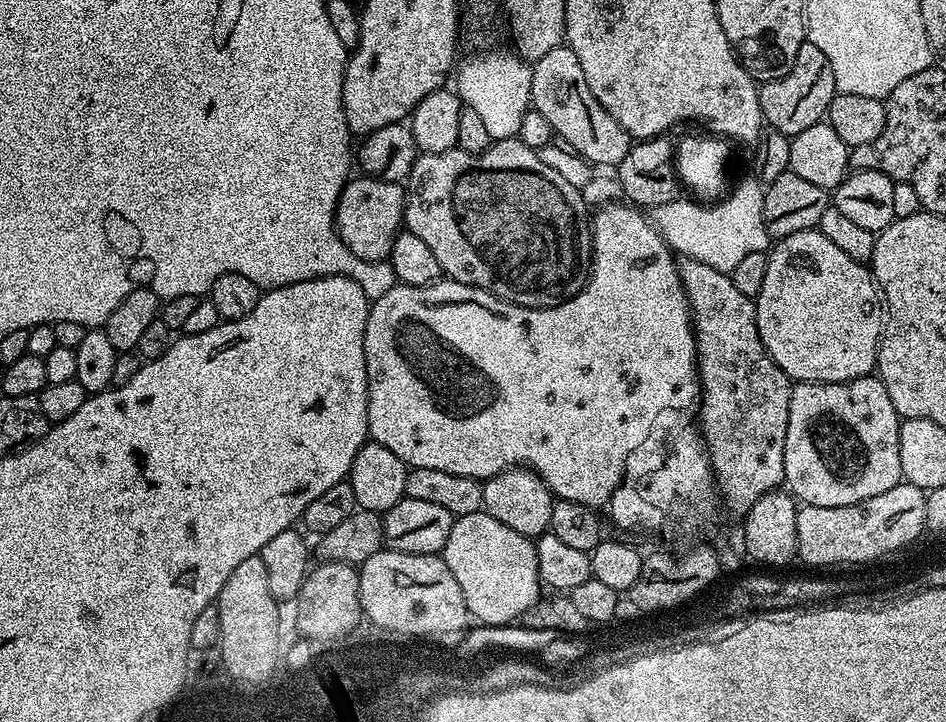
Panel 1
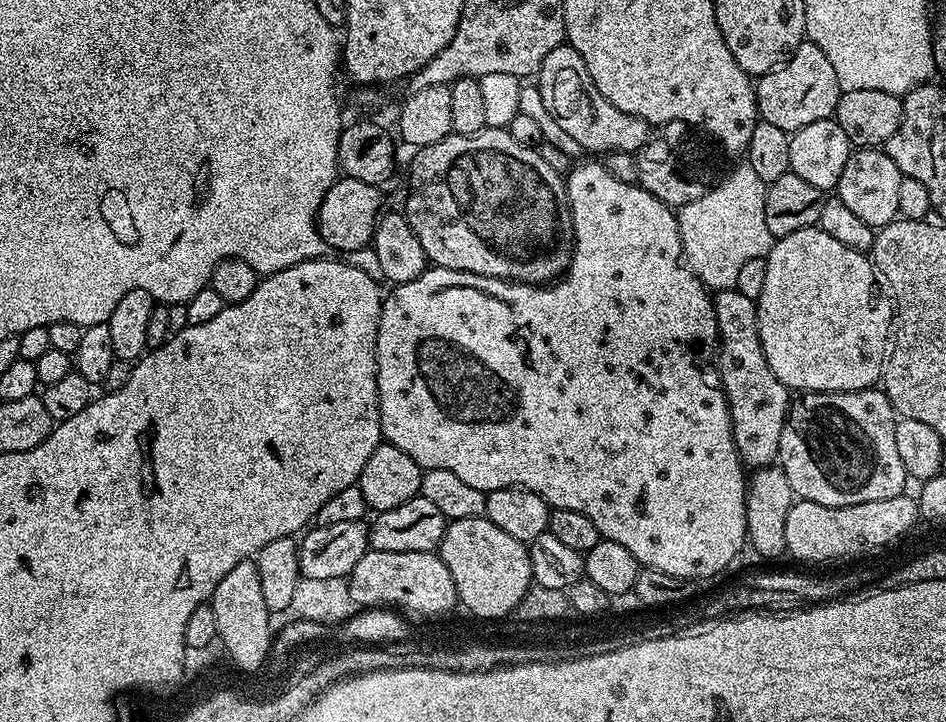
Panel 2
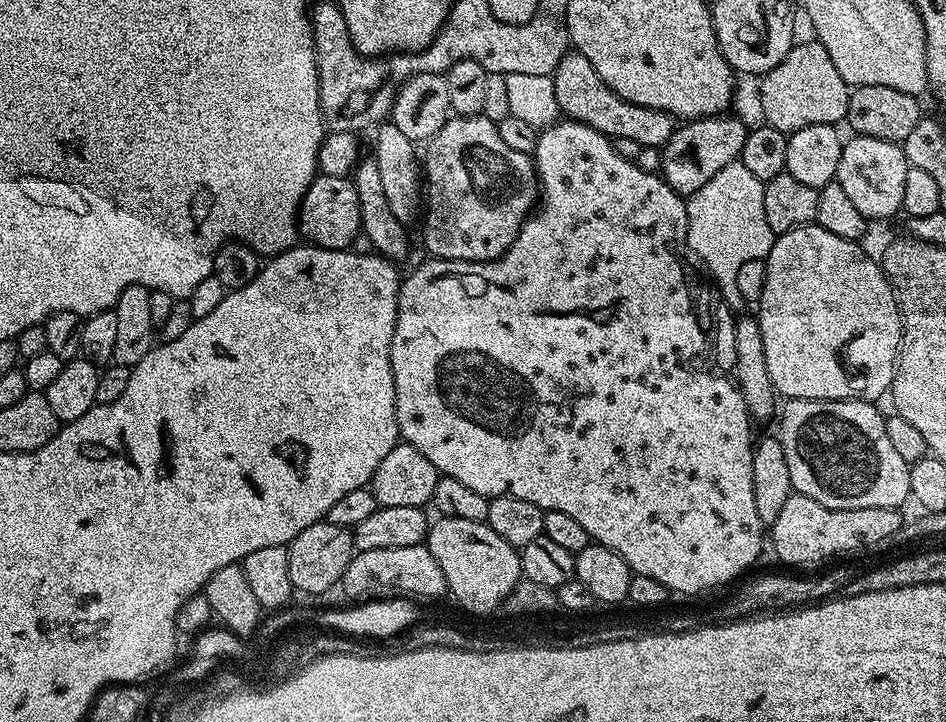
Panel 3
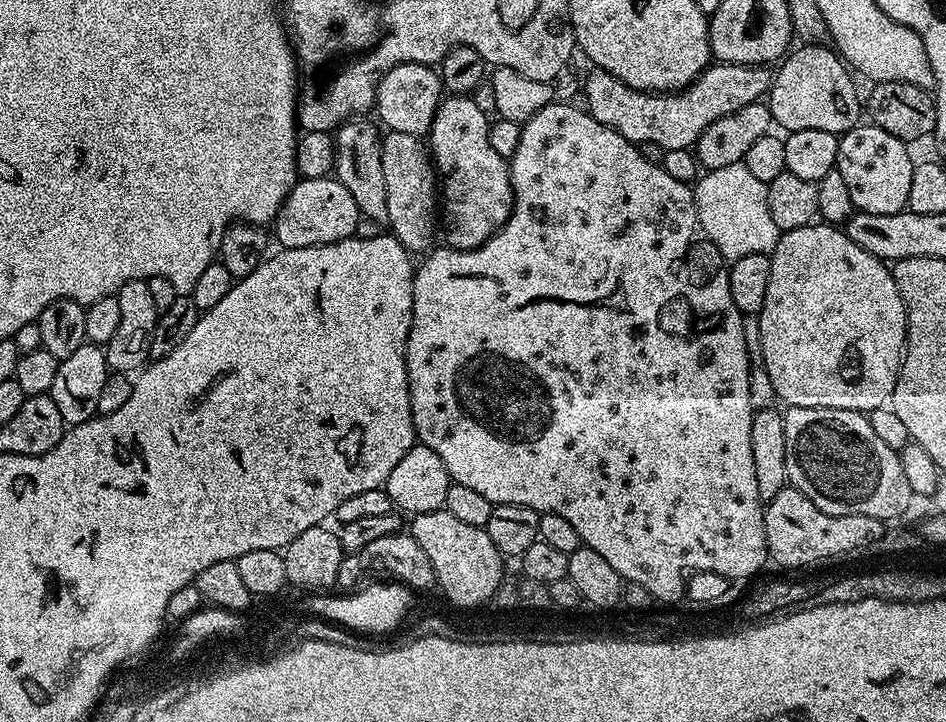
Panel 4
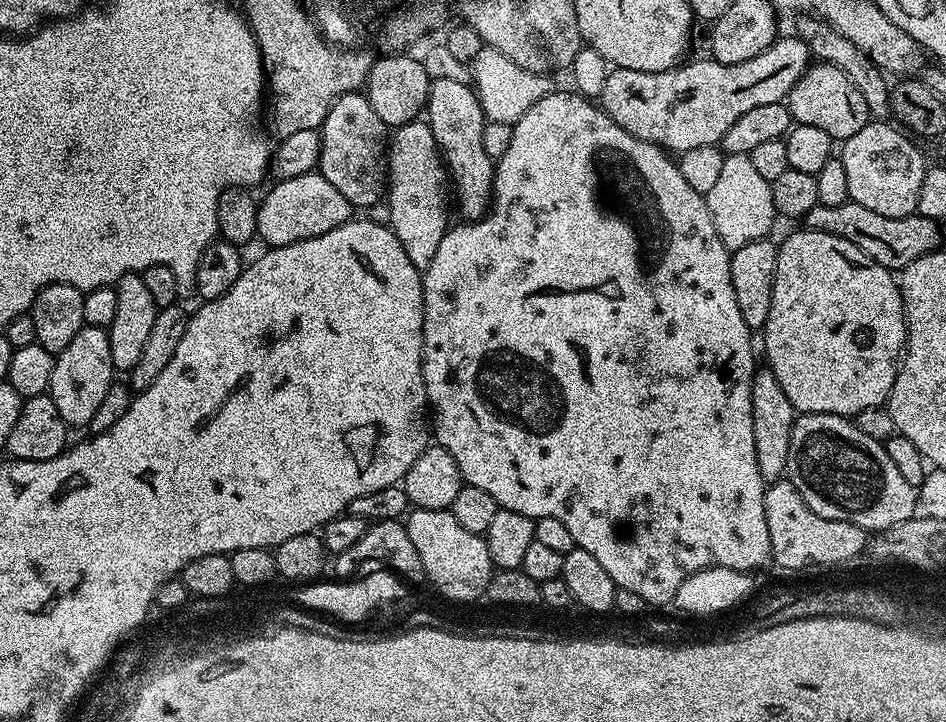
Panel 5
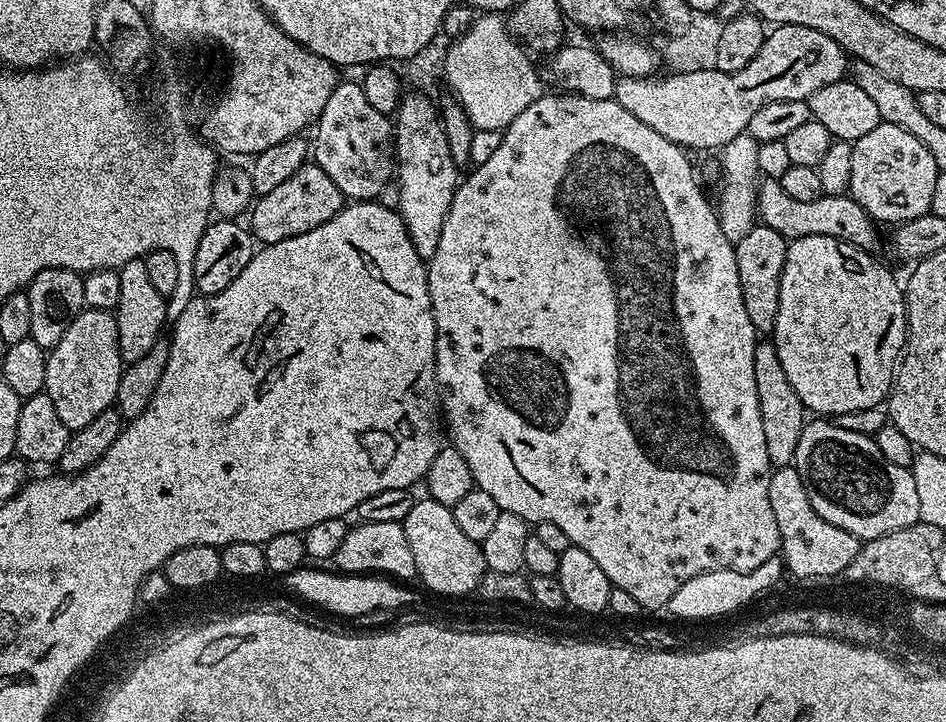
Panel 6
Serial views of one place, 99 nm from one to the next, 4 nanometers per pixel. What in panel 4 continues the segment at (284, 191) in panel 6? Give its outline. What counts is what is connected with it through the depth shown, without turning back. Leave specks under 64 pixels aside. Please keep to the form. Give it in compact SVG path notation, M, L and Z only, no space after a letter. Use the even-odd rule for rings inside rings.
M331 175L322 178L297 179L294 187L282 202L274 221L274 240L280 248L309 248L348 240L357 235L356 228L362 224L362 217L353 195L342 182Z

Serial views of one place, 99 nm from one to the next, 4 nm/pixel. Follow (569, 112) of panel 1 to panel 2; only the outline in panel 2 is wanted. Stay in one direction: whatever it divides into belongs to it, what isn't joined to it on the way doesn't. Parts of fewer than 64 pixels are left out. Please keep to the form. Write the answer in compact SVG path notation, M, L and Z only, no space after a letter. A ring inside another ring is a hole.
M569 43L559 44L546 54L540 71L534 77L534 84L542 94L542 102L546 102L546 110L550 110L550 118L554 118L562 130L567 130L585 153L634 154L648 141L649 124L642 118L618 110L618 106L610 106L610 102L598 94L598 86L594 86L594 78L590 78L586 62L582 62L582 54L578 54L578 50L574 50Z

